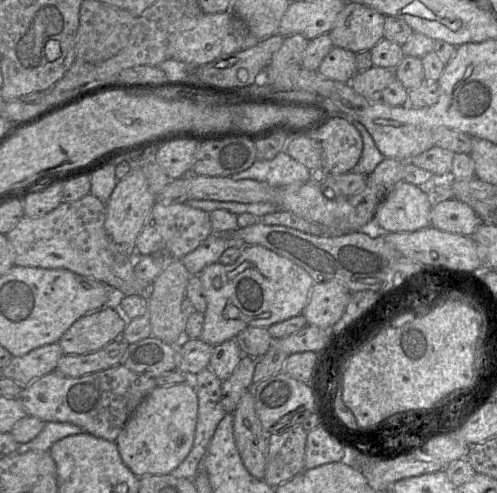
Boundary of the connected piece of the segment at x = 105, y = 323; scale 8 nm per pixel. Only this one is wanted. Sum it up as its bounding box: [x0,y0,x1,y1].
[58,306,127,355]

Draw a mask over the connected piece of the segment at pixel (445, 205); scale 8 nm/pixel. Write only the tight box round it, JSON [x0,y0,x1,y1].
[430,199,481,236]

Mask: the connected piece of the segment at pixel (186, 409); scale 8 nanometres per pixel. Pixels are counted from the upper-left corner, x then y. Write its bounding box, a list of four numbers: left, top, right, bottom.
[115,383,198,477]

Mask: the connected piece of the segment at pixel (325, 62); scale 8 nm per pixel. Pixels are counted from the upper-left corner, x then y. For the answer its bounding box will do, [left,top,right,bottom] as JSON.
[318,46,358,83]

